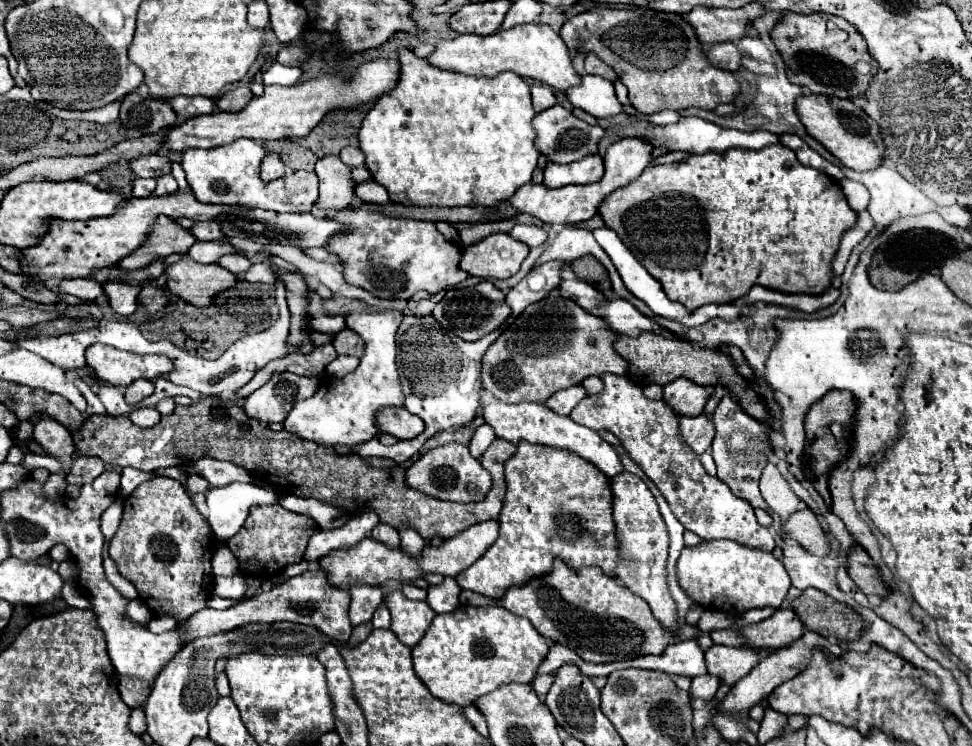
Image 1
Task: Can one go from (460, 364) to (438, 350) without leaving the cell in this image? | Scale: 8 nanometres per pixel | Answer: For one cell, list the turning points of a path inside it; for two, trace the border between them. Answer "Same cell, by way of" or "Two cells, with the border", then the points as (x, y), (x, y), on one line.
Same cell, by way of (451, 356)

